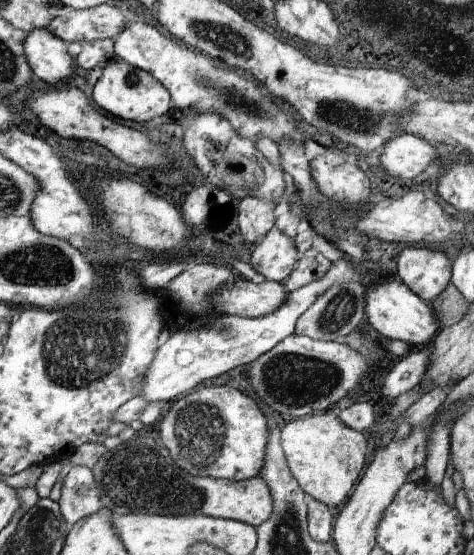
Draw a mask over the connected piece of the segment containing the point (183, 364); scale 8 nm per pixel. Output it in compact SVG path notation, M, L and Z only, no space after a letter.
M340 258L336 260L336 262L333 262L332 267L326 272L323 278L320 278L320 281L312 282L290 293L289 300L284 302L284 305L281 305L280 309L277 309L274 313L262 317L240 317L237 315L218 314L212 324L198 328L198 330L188 330L187 332L176 330L174 336L171 336L169 340L166 340L166 342L157 349L156 356L148 368L148 373L145 374L144 388L142 388L141 393L138 394L139 398L142 398L146 403L162 401L168 401L169 403L180 396L192 392L211 378L216 378L237 366L249 365L253 360L267 354L274 346L277 346L289 335L294 334L297 319L326 289L335 283L343 283L351 279L357 280L357 275L358 270L356 270L356 266L354 266L350 260Z

